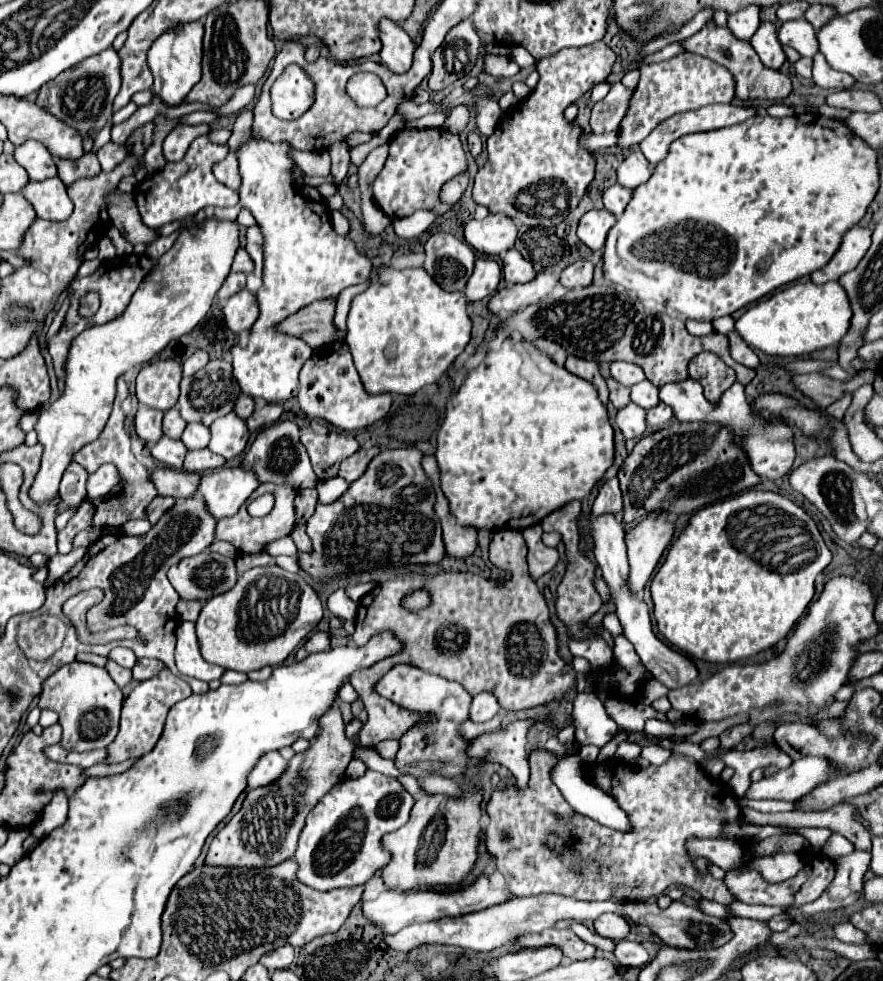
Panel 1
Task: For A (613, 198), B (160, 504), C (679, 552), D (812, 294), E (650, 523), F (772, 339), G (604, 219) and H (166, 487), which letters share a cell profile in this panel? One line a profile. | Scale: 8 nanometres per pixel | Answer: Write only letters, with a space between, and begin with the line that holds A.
A
B
C
D F
E
G
H

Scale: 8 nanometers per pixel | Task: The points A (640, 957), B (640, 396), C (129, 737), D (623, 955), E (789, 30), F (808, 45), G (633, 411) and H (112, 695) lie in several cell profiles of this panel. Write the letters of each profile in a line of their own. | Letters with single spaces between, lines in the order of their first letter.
A D
B
C
E F
G
H

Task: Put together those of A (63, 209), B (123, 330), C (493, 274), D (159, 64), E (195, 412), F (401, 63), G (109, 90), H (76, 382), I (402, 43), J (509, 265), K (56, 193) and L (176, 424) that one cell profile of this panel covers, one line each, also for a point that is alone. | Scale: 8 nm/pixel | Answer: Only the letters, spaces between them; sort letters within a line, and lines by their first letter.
A K
B H
C
D
E
F I
G
J
L

